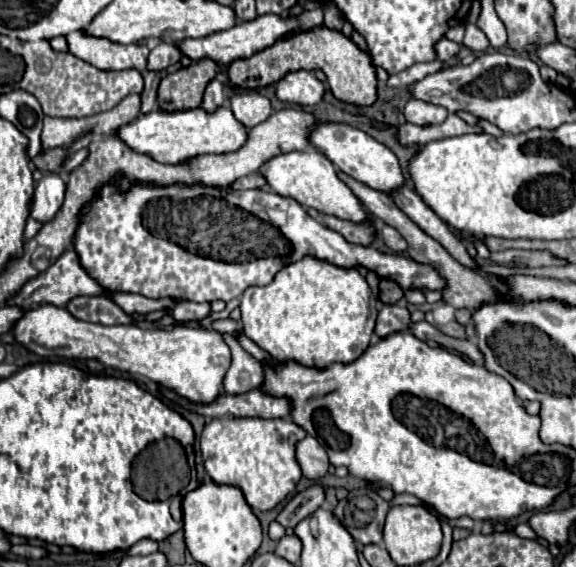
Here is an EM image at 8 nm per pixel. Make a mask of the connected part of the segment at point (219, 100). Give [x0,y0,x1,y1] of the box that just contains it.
[202,79,224,113]

